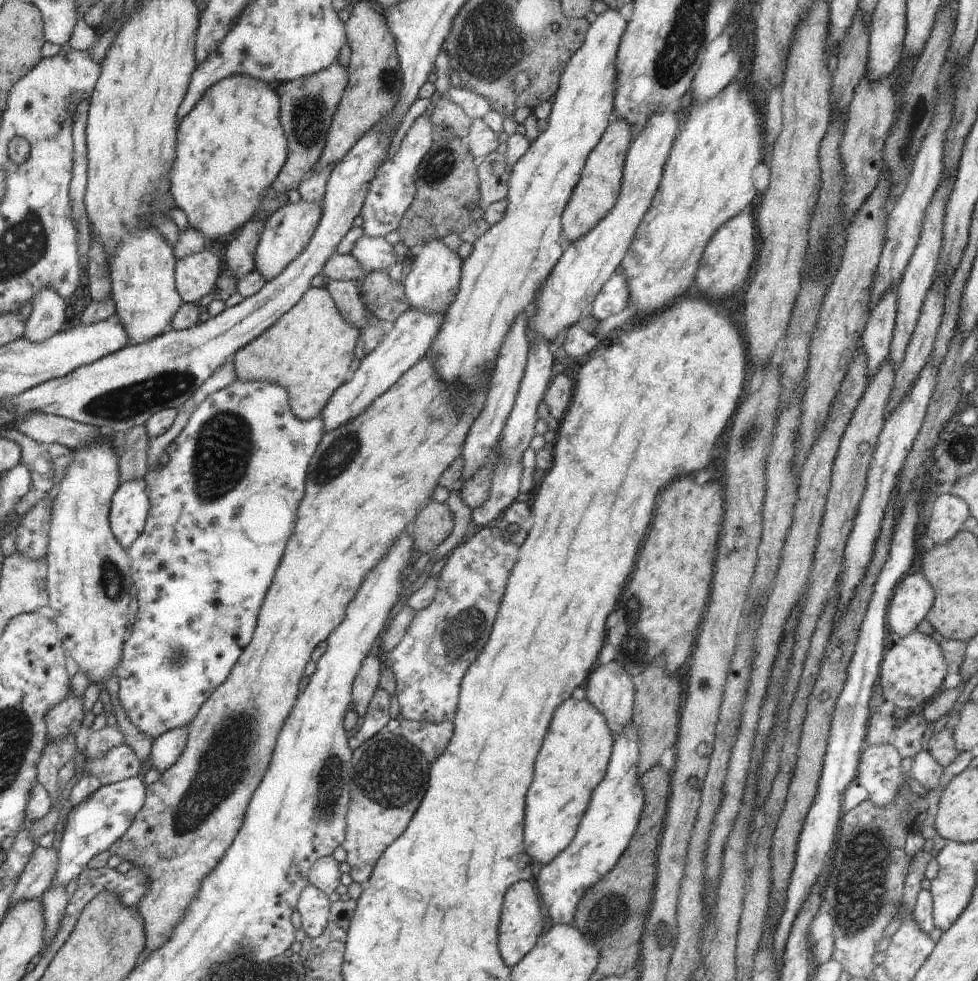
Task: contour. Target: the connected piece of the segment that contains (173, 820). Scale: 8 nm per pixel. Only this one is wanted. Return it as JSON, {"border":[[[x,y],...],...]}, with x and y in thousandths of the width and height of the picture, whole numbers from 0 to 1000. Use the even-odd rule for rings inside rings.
{"border":[[[438,363],[431,365],[399,398],[387,404],[370,422],[366,422],[364,426],[354,430],[352,434],[346,434],[344,438],[331,442],[321,467],[317,469],[311,497],[311,508],[309,508],[305,518],[301,544],[292,555],[289,569],[266,620],[263,638],[257,654],[249,661],[233,692],[226,699],[223,699],[222,703],[217,705],[215,712],[209,716],[209,719],[202,724],[200,731],[192,739],[192,756],[190,764],[186,767],[184,773],[182,773],[182,777],[174,781],[172,785],[168,785],[164,794],[160,795],[157,799],[150,801],[147,821],[143,824],[141,830],[137,832],[135,841],[129,846],[129,850],[125,854],[119,856],[112,862],[111,869],[113,872],[121,872],[125,878],[135,879],[135,883],[138,885],[149,887],[149,893],[151,893],[151,899],[153,899],[151,913],[145,915],[138,924],[147,940],[149,954],[148,968],[142,975],[143,979],[146,979],[147,975],[153,972],[155,968],[162,968],[164,962],[168,962],[176,954],[178,944],[184,940],[184,936],[188,936],[186,934],[188,928],[192,928],[194,919],[200,915],[200,909],[204,907],[204,899],[225,879],[225,875],[229,873],[233,862],[240,856],[241,850],[247,843],[249,830],[258,814],[258,809],[261,809],[262,803],[264,803],[266,797],[270,794],[270,787],[272,787],[272,783],[276,779],[276,771],[278,771],[278,765],[282,760],[286,744],[292,732],[297,729],[301,720],[303,720],[305,709],[313,693],[313,677],[318,673],[321,662],[327,654],[335,651],[335,648],[339,646],[344,638],[348,638],[348,634],[352,632],[352,626],[354,626],[360,610],[364,610],[364,606],[368,603],[368,595],[372,593],[376,583],[380,583],[380,579],[384,579],[384,575],[391,573],[393,565],[397,565],[397,559],[405,552],[405,548],[409,548],[409,544],[413,544],[413,541],[422,534],[428,520],[441,510],[444,499],[448,495],[450,485],[458,479],[458,475],[462,475],[466,471],[466,467],[472,465],[479,440],[481,440],[483,432],[487,430],[487,426],[491,424],[491,420],[495,418],[506,373],[503,373],[501,377],[497,377],[497,381],[493,383],[493,387],[487,393],[468,393],[468,391],[458,391],[458,389],[454,389],[454,385],[450,385],[450,381],[446,379],[444,367],[446,365],[442,365],[442,363],[440,365]],[[474,400],[479,400],[476,408],[472,408],[472,404],[470,404]]]}

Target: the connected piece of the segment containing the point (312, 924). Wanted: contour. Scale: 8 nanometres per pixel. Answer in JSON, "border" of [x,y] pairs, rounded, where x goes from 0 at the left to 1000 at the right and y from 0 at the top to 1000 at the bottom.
{"border":[[[319,901],[307,909],[303,926],[309,935],[309,947],[314,956],[325,956],[337,943],[338,924],[336,914]]]}

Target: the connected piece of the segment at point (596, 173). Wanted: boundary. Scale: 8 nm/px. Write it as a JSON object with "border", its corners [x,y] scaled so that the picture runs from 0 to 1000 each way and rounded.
{"border":[[[626,120],[622,130],[618,133],[613,145],[605,151],[605,156],[601,157],[593,185],[589,188],[574,219],[575,236],[583,247],[601,239],[605,234],[605,230],[609,230],[630,208],[630,202],[634,198],[634,190],[637,190],[639,160],[646,144],[646,130],[642,128],[642,124],[636,120]]]}

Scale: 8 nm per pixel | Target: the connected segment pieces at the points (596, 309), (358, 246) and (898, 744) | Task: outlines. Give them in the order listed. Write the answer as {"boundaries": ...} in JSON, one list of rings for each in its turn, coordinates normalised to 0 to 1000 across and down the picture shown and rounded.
{"boundaries":[[[[637,279],[626,281],[613,299],[609,302],[605,312],[604,322],[618,327],[626,321],[635,319],[644,308],[644,294]]],[[[371,240],[363,247],[358,260],[368,267],[370,275],[374,277],[396,275],[401,269],[407,267],[402,251],[393,242]]],[[[942,723],[937,725],[935,729],[917,740],[916,753],[913,754],[911,760],[914,760],[922,772],[930,772],[942,767],[942,757],[949,738],[950,736],[943,730]]]]}

